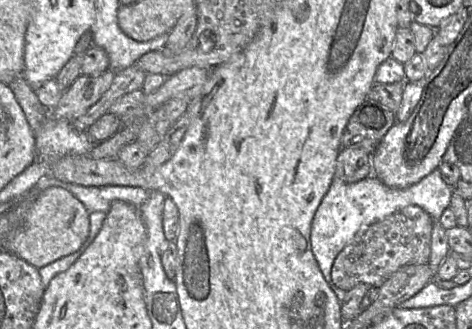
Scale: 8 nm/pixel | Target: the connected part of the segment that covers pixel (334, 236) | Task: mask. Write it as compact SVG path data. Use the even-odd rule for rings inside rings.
M369 176L356 183L345 183L334 178L315 212L310 234L312 251L326 282L339 301L344 300L347 292L338 288L331 278L331 269L336 256L369 226L402 209L384 208L396 200L388 200L381 196L378 193L379 183L382 182L374 176Z

